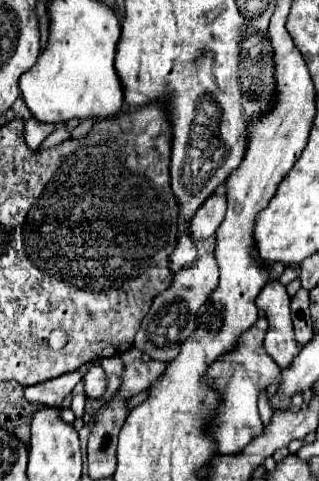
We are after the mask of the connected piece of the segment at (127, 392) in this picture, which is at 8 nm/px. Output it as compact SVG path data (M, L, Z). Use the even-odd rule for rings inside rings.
M137 348L123 352L121 358L125 362L125 372L117 396L135 396L147 390L155 380L159 380L165 374L165 362L157 362L157 360L143 362L141 352Z

